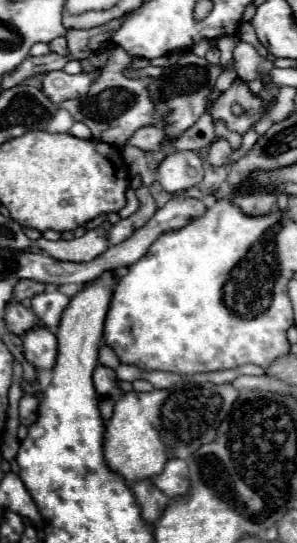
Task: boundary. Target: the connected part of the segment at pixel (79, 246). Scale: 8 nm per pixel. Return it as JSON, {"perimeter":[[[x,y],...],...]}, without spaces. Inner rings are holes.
{"perimeter":[[[101,224],[101,228],[95,228],[95,230],[89,230],[85,232],[81,238],[73,238],[73,240],[57,240],[57,242],[51,242],[51,240],[45,240],[45,238],[39,238],[37,240],[37,246],[49,254],[51,258],[59,258],[61,262],[65,260],[71,260],[71,262],[89,262],[93,258],[97,258],[99,254],[103,254],[107,248],[109,248],[109,242],[107,242],[107,230],[109,230],[109,224]]]}

